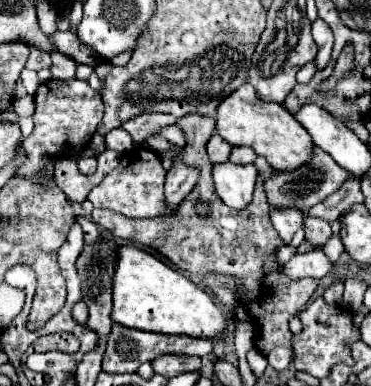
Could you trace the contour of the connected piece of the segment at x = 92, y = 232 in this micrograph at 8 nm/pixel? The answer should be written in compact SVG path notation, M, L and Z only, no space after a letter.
M76 215L75 219L82 227L85 243L95 243L95 239L99 237L99 227L88 217Z

